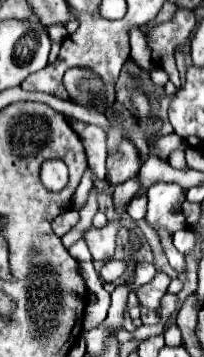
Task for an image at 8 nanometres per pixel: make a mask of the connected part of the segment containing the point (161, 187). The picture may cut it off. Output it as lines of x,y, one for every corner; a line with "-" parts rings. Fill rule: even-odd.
158,181
148,187
148,213
146,223
154,227
158,223
160,227
168,231
184,229
186,217
180,211
174,211
176,203
182,197
182,189
176,183
164,183

